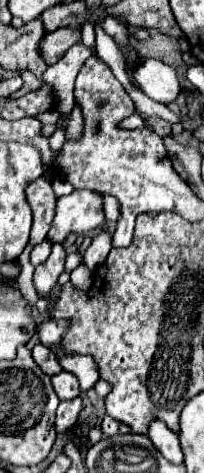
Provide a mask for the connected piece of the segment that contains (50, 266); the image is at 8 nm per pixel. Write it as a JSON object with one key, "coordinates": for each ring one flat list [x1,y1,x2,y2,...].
{"coordinates":[[52,244,52,252,48,260,34,268,34,286,40,296,44,298,50,296,50,290,56,286,58,276,64,272,64,258,66,258,66,252,62,244]]}

